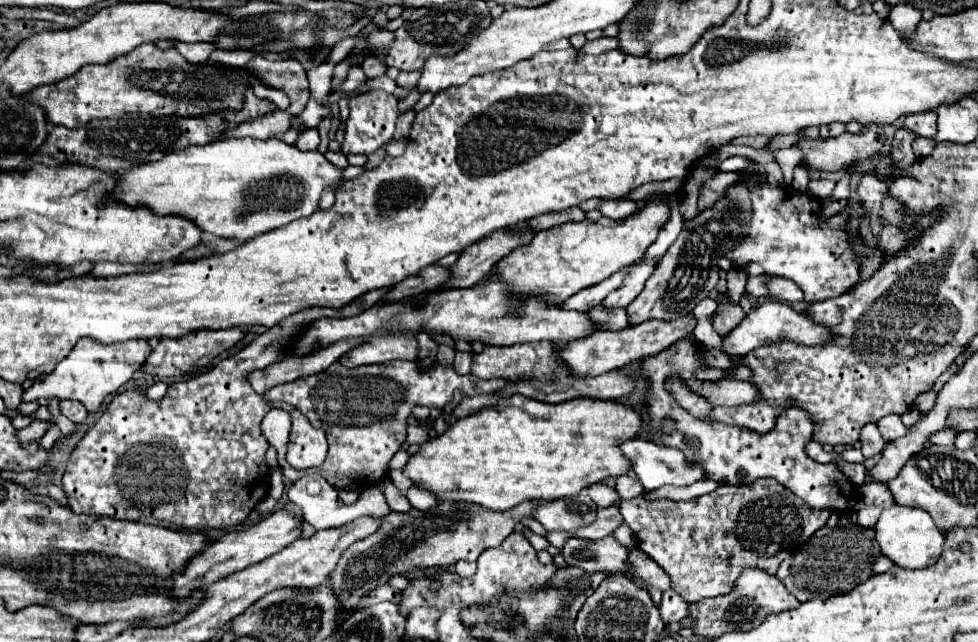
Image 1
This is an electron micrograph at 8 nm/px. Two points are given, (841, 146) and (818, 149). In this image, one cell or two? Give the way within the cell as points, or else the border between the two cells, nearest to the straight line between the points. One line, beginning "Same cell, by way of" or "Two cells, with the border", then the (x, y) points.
Same cell, by way of (830, 147)

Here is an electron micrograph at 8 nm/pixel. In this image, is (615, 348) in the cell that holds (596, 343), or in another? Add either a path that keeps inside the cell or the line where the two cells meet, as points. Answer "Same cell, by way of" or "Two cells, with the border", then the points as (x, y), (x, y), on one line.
Same cell, by way of (606, 342)

